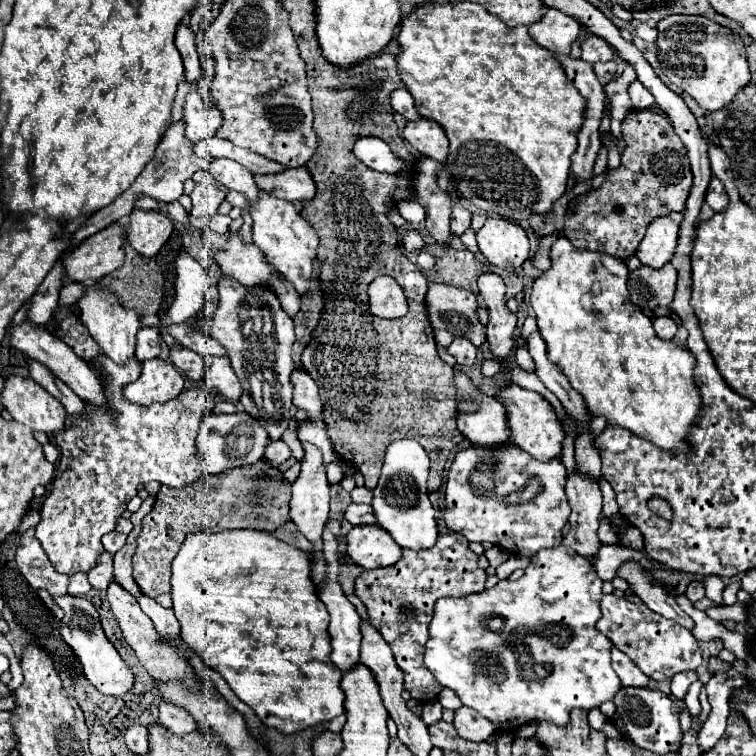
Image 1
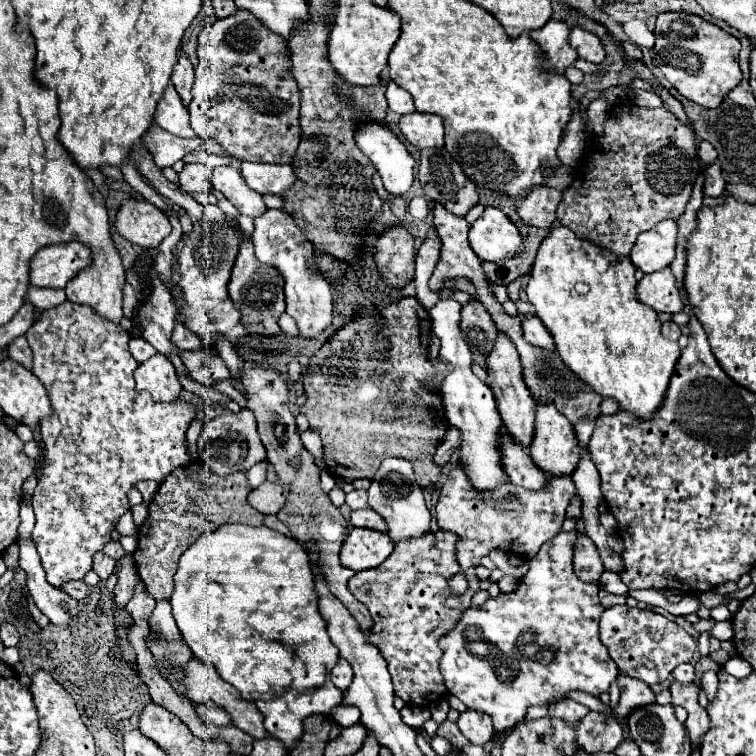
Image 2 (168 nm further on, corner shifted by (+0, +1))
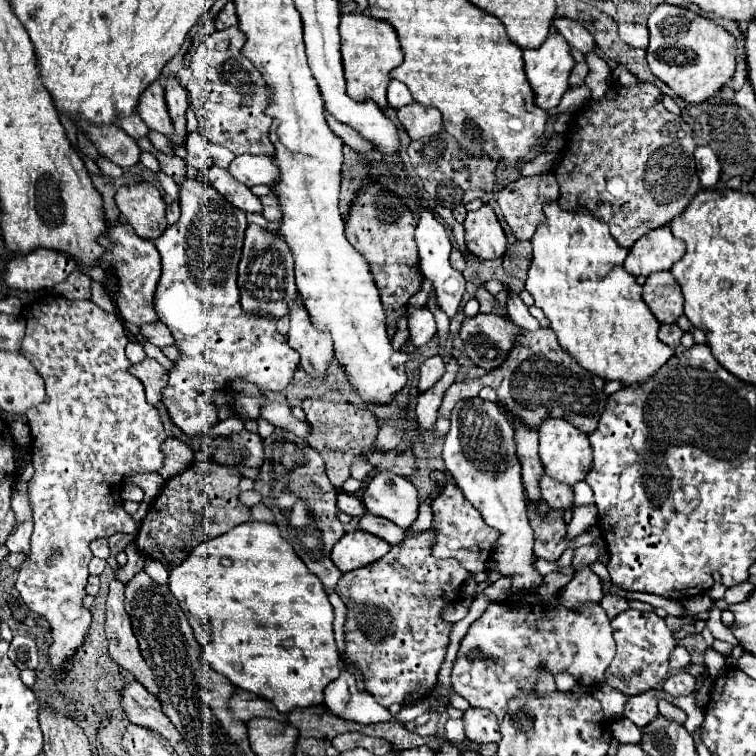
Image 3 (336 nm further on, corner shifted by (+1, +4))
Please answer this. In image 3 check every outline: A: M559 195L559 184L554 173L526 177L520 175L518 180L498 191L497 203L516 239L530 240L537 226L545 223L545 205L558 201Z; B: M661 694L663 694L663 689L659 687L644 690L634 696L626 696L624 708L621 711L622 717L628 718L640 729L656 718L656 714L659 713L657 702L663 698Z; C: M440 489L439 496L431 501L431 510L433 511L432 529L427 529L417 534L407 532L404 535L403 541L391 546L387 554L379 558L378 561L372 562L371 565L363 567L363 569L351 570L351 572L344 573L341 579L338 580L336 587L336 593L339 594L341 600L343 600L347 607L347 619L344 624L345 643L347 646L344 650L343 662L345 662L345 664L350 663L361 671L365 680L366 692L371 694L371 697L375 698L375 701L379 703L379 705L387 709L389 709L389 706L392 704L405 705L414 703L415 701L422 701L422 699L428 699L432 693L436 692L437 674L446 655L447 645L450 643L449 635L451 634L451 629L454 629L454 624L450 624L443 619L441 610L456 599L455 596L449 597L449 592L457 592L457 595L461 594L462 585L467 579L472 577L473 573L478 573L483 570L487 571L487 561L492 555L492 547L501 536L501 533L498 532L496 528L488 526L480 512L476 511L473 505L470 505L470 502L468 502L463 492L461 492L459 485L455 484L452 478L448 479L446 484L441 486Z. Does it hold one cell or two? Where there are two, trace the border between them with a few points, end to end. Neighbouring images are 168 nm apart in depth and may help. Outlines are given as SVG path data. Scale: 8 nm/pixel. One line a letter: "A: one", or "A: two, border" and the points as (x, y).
A: one
B: one
C: two, border (431, 529), (435, 532), (431, 552), (437, 557), (454, 557), (472, 573)

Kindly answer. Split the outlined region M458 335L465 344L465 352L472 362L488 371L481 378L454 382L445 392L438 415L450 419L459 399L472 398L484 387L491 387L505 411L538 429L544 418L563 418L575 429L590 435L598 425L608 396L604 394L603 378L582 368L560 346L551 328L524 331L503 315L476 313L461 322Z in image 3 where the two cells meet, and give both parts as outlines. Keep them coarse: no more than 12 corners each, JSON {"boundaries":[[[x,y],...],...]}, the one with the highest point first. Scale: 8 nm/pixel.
{"boundaries":[[[492,313],[465,315],[458,335],[475,365],[503,364],[523,331]],[[551,328],[521,331],[501,366],[454,382],[438,415],[491,387],[538,429],[590,435],[608,396]]]}

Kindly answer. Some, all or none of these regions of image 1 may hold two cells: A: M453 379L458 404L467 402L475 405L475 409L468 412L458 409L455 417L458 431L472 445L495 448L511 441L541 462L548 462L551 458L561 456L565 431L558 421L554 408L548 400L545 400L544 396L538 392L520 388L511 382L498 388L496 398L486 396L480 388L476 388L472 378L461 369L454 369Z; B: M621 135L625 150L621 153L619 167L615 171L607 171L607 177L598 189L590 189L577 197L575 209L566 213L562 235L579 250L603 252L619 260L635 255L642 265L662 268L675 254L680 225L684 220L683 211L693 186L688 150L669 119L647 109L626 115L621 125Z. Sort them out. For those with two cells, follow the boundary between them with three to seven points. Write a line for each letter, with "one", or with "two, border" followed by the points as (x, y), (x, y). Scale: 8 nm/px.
A: two, border (496, 397), (506, 411), (507, 427), (511, 440)
B: two, border (682, 212), (672, 211), (663, 216), (658, 216), (646, 228), (637, 245), (635, 255)

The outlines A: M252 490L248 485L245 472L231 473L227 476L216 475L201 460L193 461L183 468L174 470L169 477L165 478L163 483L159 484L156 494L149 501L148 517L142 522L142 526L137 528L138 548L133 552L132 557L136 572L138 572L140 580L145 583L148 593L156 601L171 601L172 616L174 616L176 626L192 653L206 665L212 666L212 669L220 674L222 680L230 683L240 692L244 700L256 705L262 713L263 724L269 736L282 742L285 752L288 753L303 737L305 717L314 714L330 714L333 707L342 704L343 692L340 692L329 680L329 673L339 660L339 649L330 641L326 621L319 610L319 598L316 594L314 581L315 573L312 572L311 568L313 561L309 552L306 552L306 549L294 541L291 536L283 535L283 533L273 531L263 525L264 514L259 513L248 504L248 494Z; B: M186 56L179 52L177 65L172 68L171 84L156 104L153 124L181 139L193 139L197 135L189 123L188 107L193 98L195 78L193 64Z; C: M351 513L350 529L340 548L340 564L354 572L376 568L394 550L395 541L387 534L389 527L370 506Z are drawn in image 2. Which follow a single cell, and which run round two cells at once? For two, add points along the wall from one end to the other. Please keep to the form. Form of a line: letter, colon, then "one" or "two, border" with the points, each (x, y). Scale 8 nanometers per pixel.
A: two, border (262, 525), (226, 523), (204, 532), (180, 555), (173, 574), (173, 589), (169, 600)
B: two, border (171, 83), (179, 96), (187, 108)
C: two, border (350, 528), (360, 526), (362, 528), (379, 530), (386, 534)

